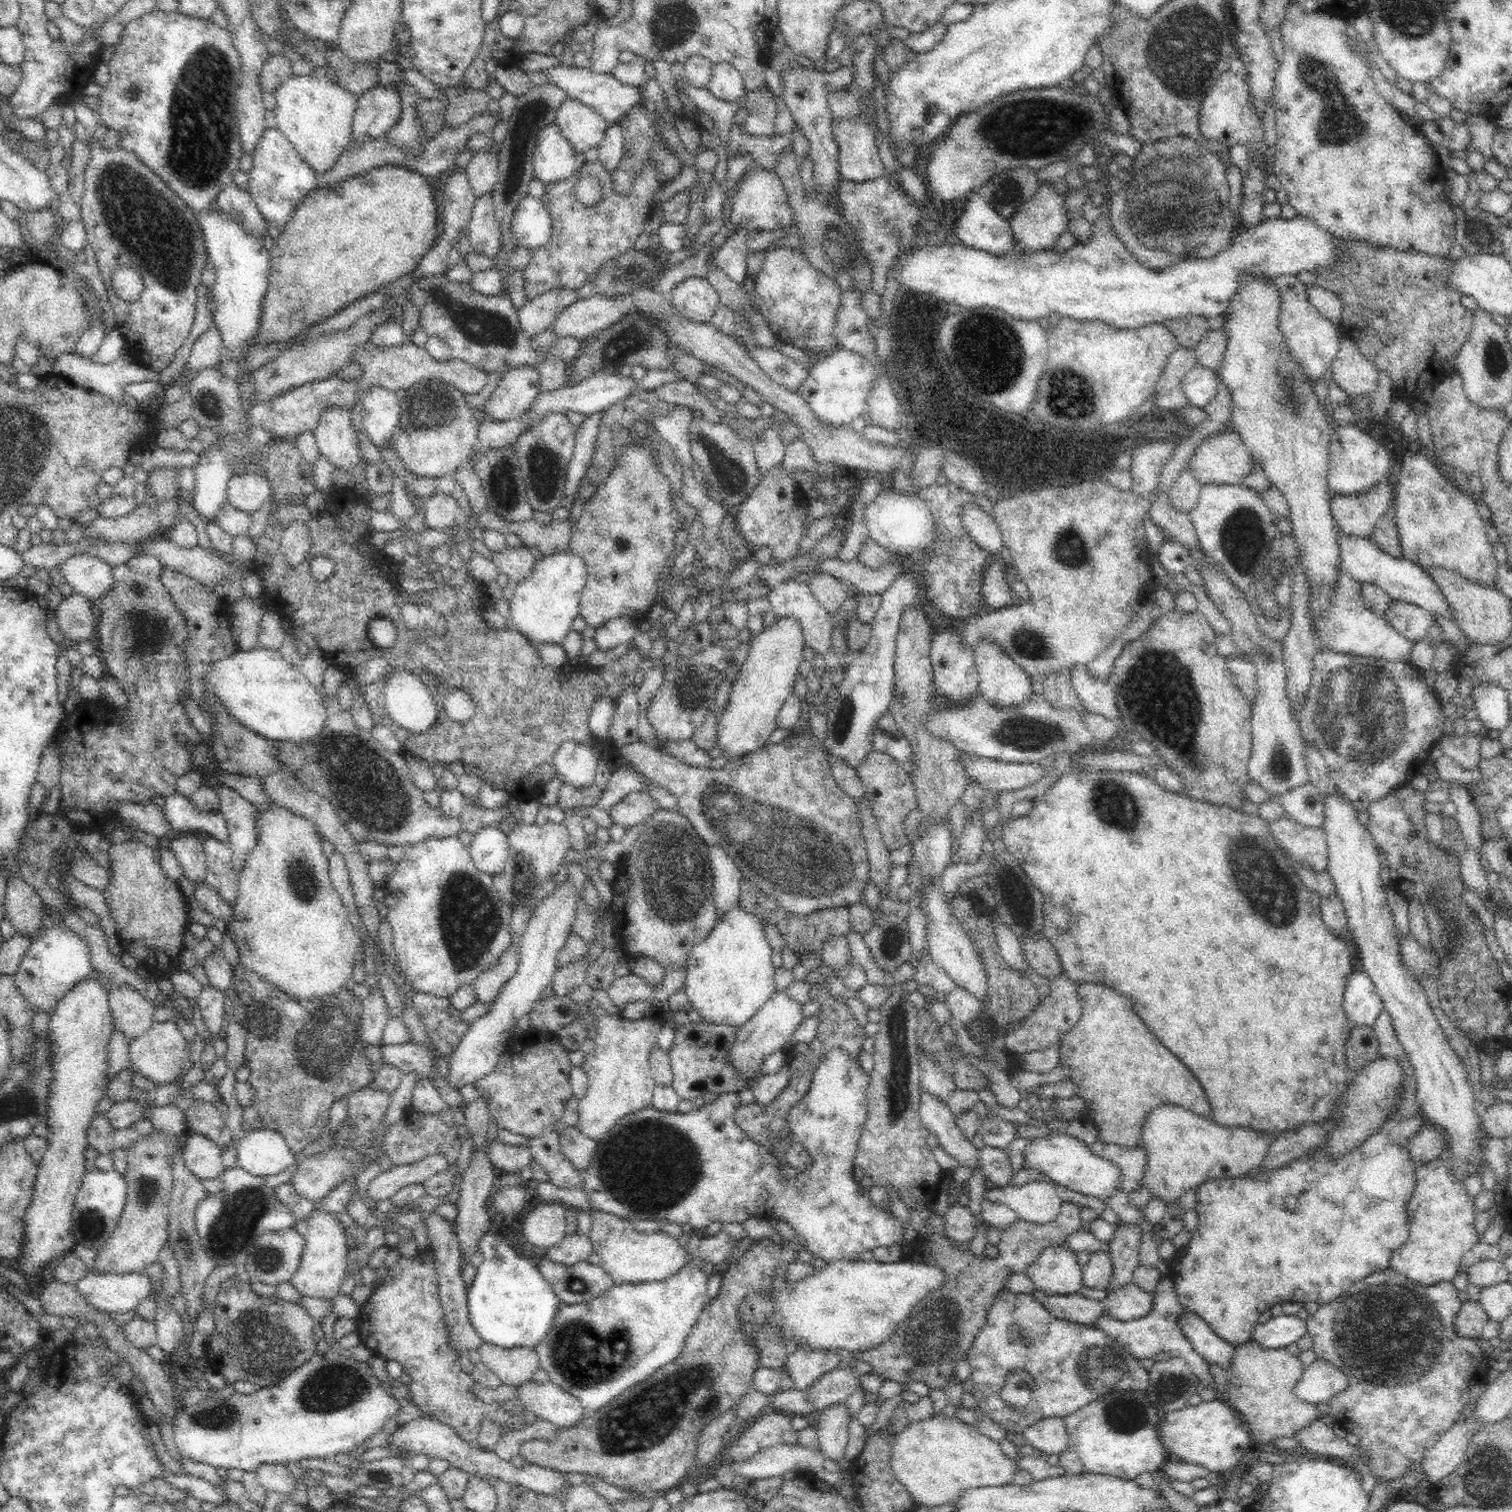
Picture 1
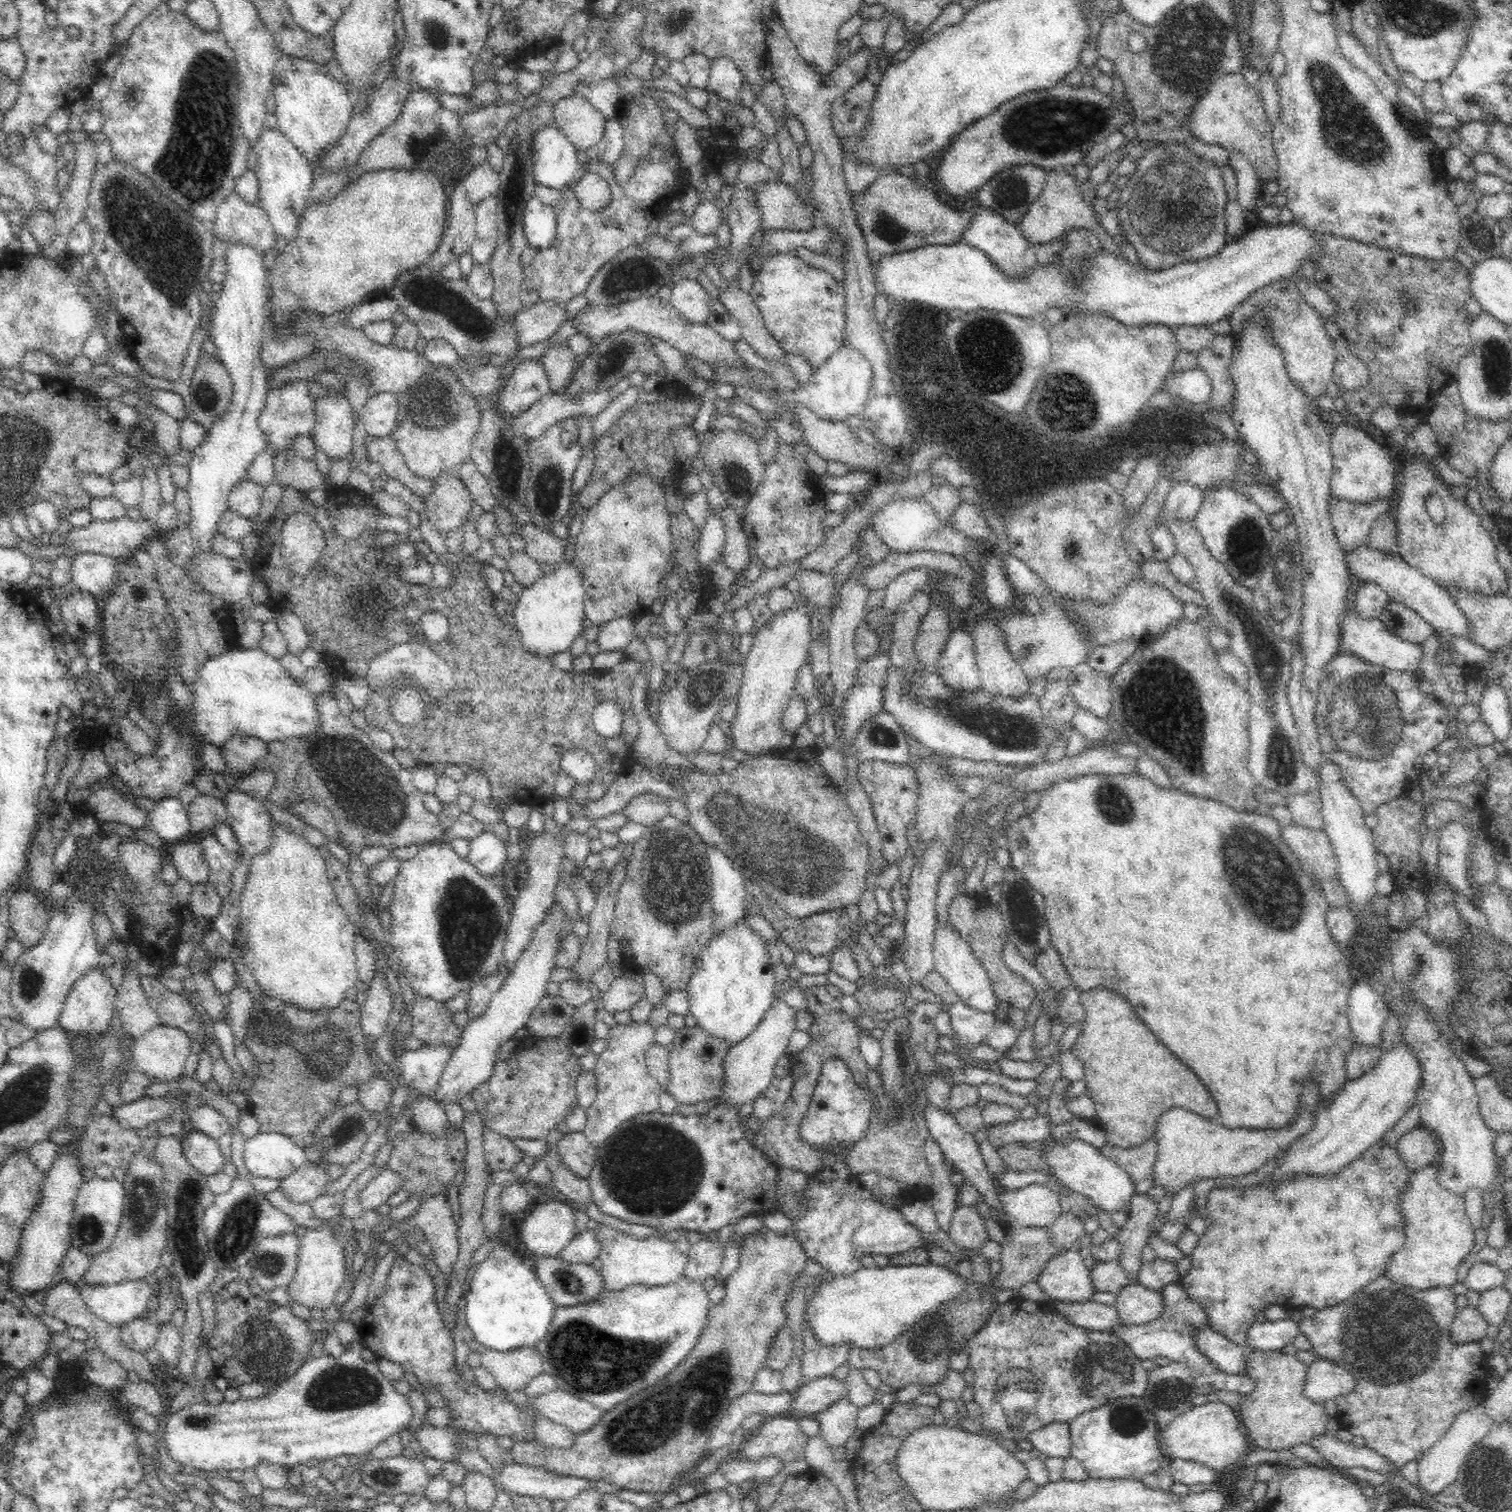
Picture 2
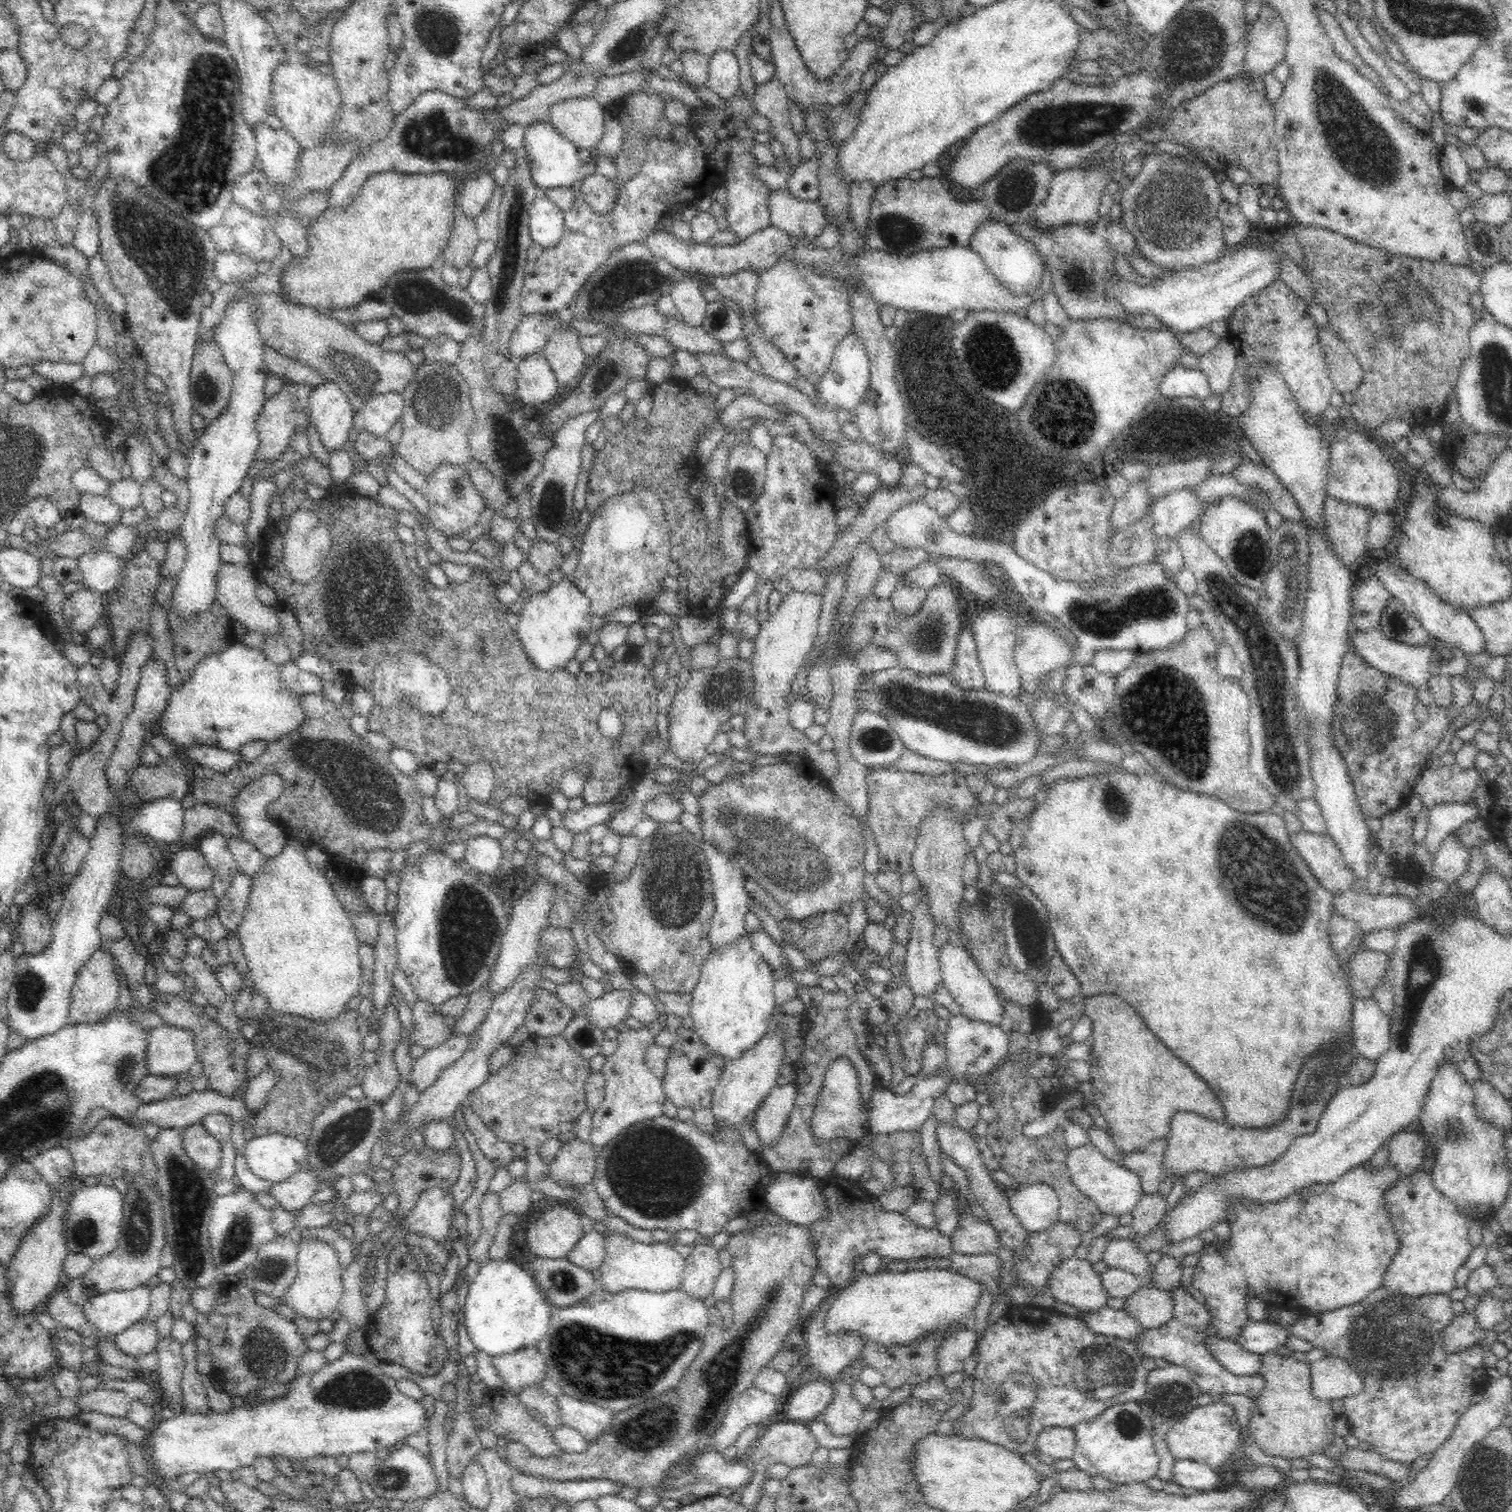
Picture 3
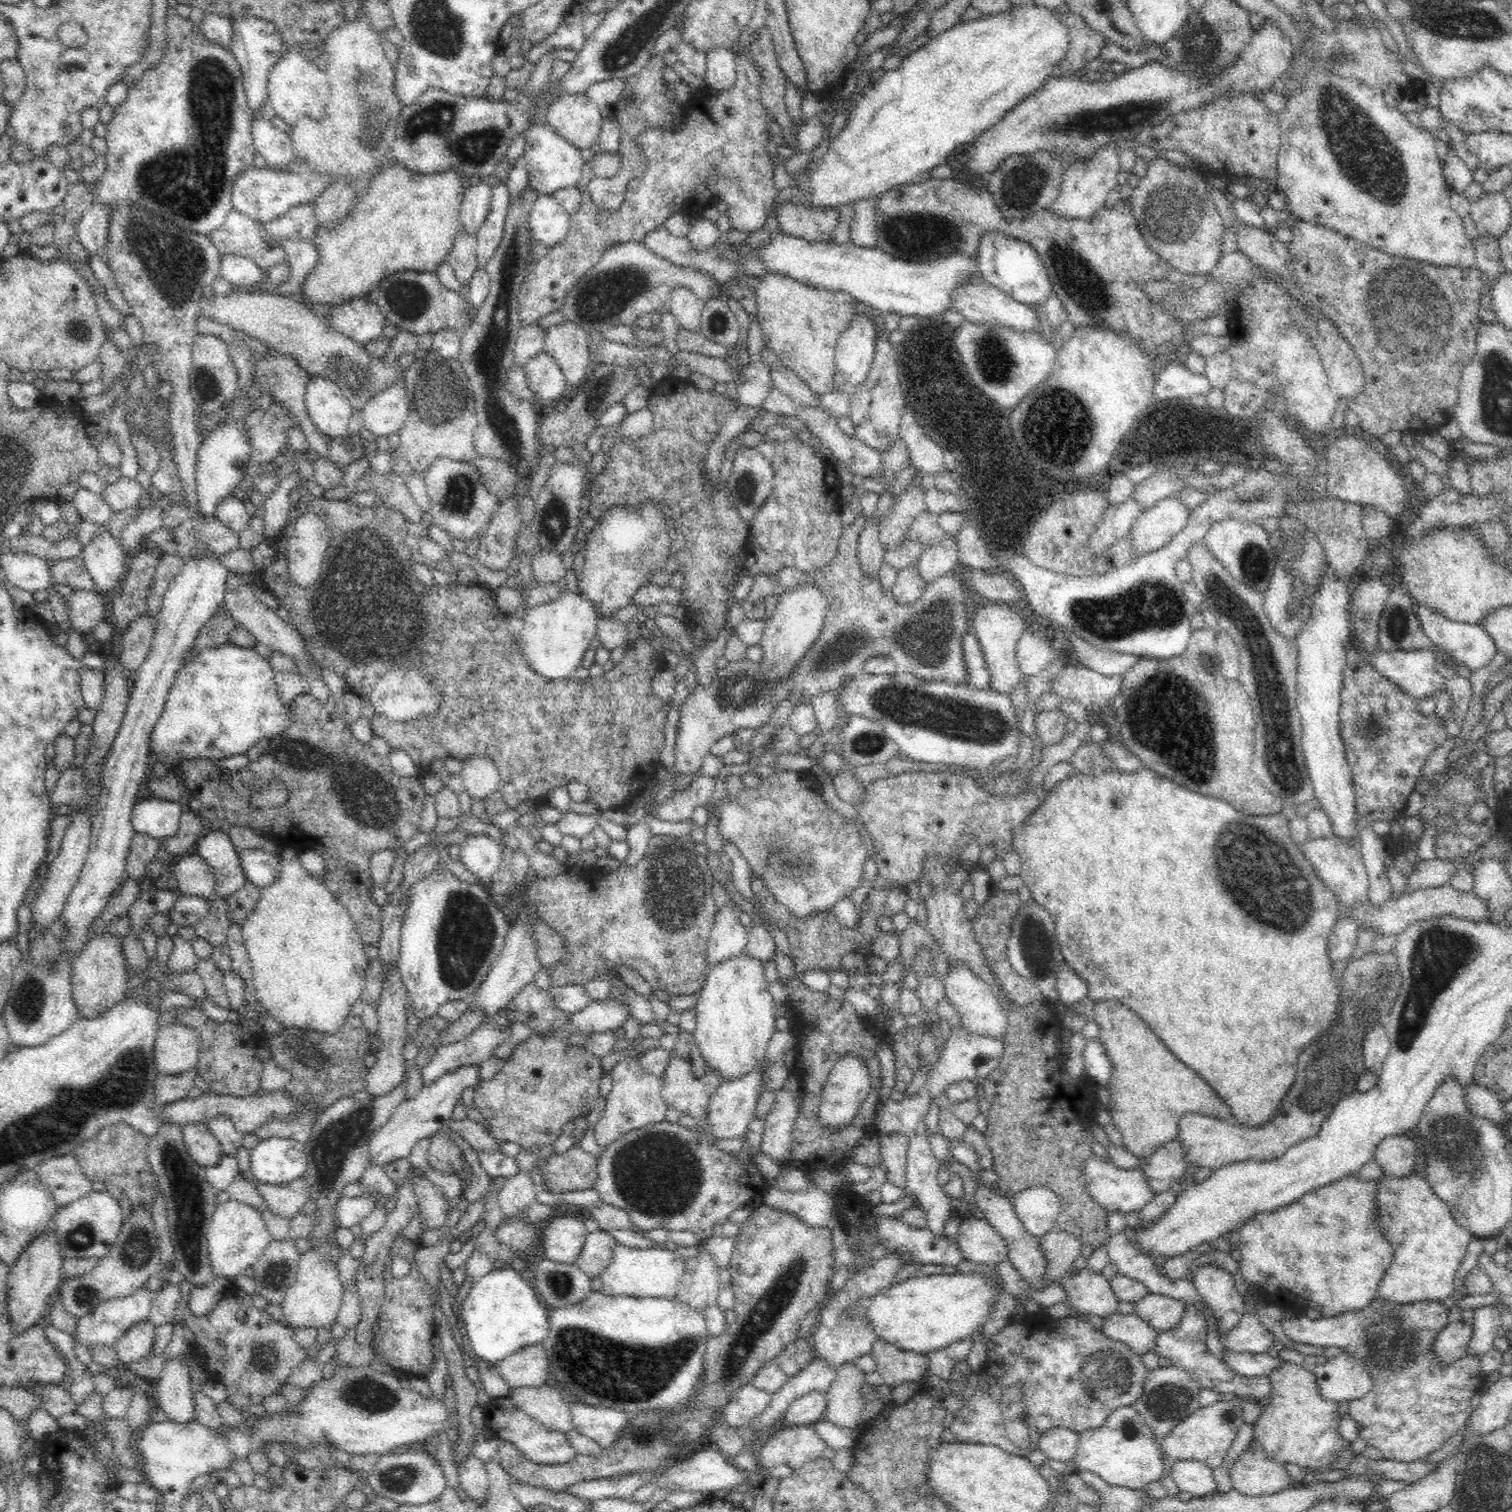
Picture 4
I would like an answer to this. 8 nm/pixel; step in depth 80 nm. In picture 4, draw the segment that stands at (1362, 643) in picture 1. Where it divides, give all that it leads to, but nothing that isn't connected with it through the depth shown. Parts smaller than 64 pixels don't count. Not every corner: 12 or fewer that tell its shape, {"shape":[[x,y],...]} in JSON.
{"shape":[[1430,649],[1368,656],[1373,667],[1418,703],[1447,692]]}

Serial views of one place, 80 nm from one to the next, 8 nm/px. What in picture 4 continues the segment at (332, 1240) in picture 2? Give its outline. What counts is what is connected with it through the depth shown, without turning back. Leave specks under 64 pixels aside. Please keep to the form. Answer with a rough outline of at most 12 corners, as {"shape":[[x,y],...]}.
{"shape":[[314,1249],[299,1256],[282,1324],[330,1329],[345,1290]]}

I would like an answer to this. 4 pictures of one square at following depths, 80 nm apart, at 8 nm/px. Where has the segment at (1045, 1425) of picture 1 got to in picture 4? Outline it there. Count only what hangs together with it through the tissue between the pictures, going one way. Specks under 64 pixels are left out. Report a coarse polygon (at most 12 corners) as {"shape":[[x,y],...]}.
{"shape":[[1058,1427],[1039,1438],[1049,1460],[1074,1458],[1078,1433]]}

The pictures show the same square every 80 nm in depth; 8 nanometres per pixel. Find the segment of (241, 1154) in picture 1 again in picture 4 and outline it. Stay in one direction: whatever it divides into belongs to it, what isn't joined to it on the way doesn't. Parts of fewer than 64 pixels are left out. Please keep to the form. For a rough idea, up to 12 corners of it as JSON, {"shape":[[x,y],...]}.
{"shape":[[269,1137],[249,1155],[263,1184],[290,1184],[306,1170],[300,1141]]}

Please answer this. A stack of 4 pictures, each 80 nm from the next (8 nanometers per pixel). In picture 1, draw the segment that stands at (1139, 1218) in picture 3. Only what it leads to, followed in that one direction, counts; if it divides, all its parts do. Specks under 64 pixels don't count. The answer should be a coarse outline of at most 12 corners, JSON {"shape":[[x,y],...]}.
{"shape":[[1122,1222],[1109,1242],[1113,1281],[1106,1292],[1133,1282],[1144,1222]]}

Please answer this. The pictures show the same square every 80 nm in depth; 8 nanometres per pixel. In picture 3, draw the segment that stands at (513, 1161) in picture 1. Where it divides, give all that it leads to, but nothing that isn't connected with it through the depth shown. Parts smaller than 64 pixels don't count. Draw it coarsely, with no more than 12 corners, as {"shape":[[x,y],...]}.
{"shape":[[464,1104],[466,1129],[478,1150],[506,1164],[515,1160],[511,1143],[494,1135]]}

